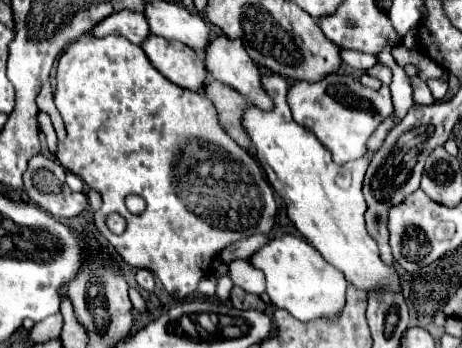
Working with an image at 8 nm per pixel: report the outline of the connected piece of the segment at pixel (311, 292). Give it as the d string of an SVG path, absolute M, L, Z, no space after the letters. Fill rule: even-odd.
M284 235L278 239L272 239L250 259L254 267L258 267L266 275L266 293L278 309L288 311L292 317L300 321L314 321L314 319L336 319L346 303L346 279L342 271L336 267L330 267L318 255L318 251L306 243L302 237Z

